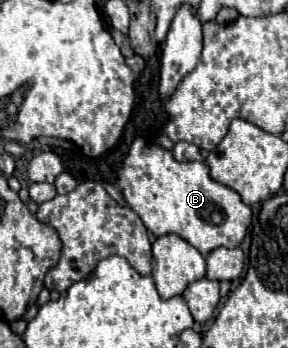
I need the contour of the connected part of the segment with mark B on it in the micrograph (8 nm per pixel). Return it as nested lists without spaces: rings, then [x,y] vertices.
[[[137,137],[121,167],[117,169],[117,187],[125,199],[125,203],[141,217],[145,227],[155,235],[167,235],[167,233],[177,233],[183,237],[187,243],[191,243],[199,253],[209,253],[217,247],[237,247],[251,223],[251,209],[241,201],[241,197],[229,189],[227,185],[221,185],[209,175],[209,167],[205,161],[177,161],[169,149],[163,149],[155,141],[147,141],[145,137]]]

